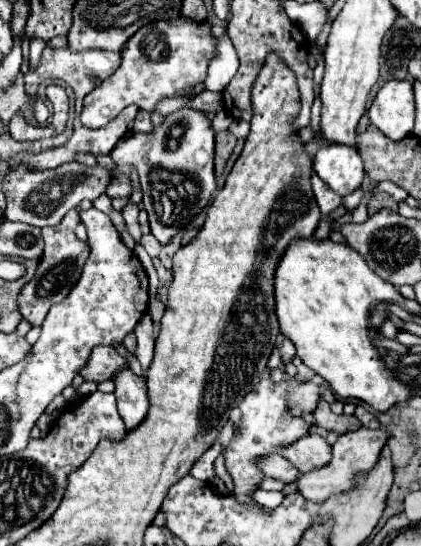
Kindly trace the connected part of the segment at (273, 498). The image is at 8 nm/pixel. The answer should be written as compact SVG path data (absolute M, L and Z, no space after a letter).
M259 489L259 491L253 493L253 499L255 499L255 501L261 501L261 505L265 505L267 509L275 509L275 507L281 503L281 499L285 499L285 493Z

